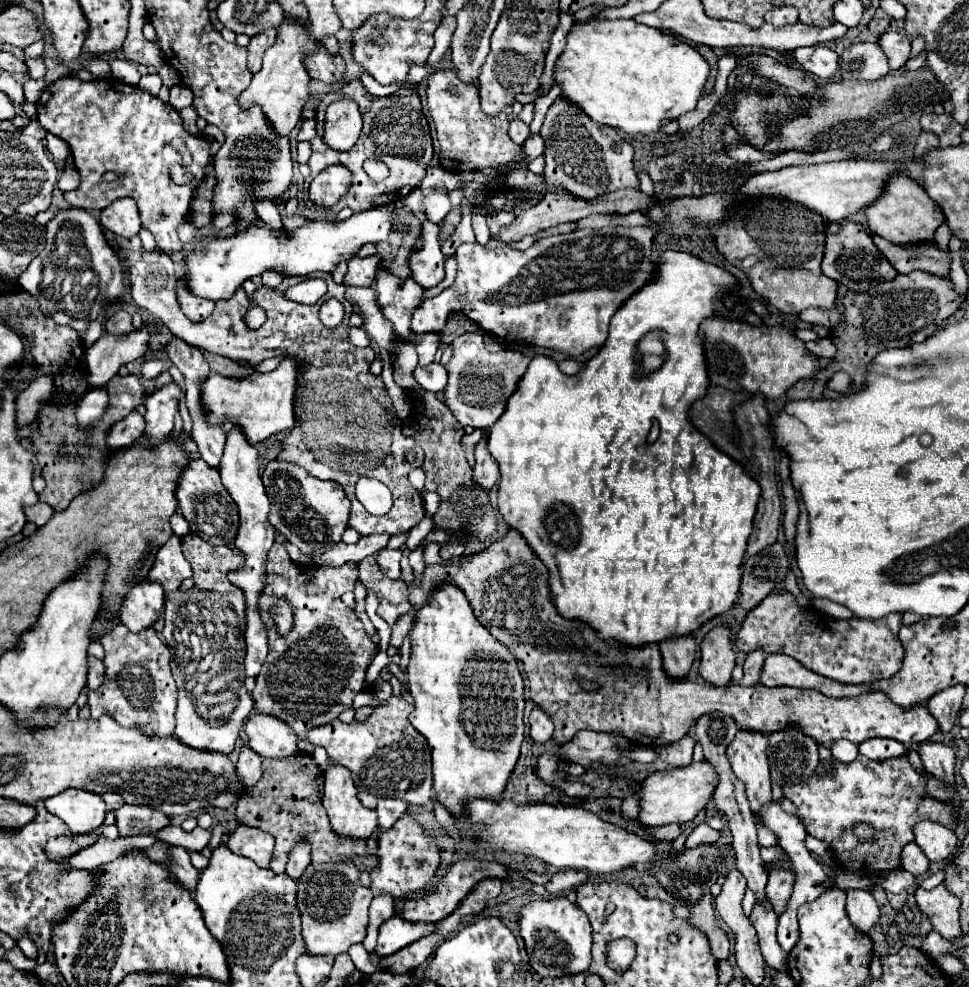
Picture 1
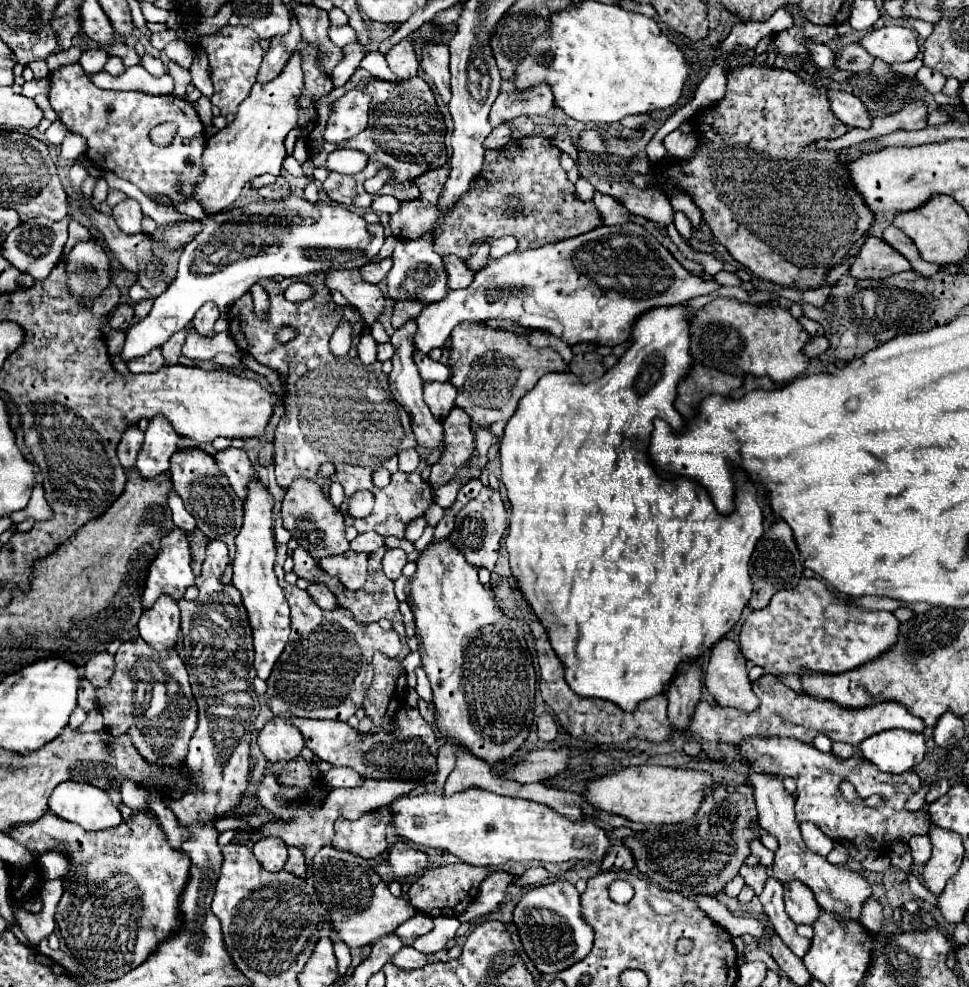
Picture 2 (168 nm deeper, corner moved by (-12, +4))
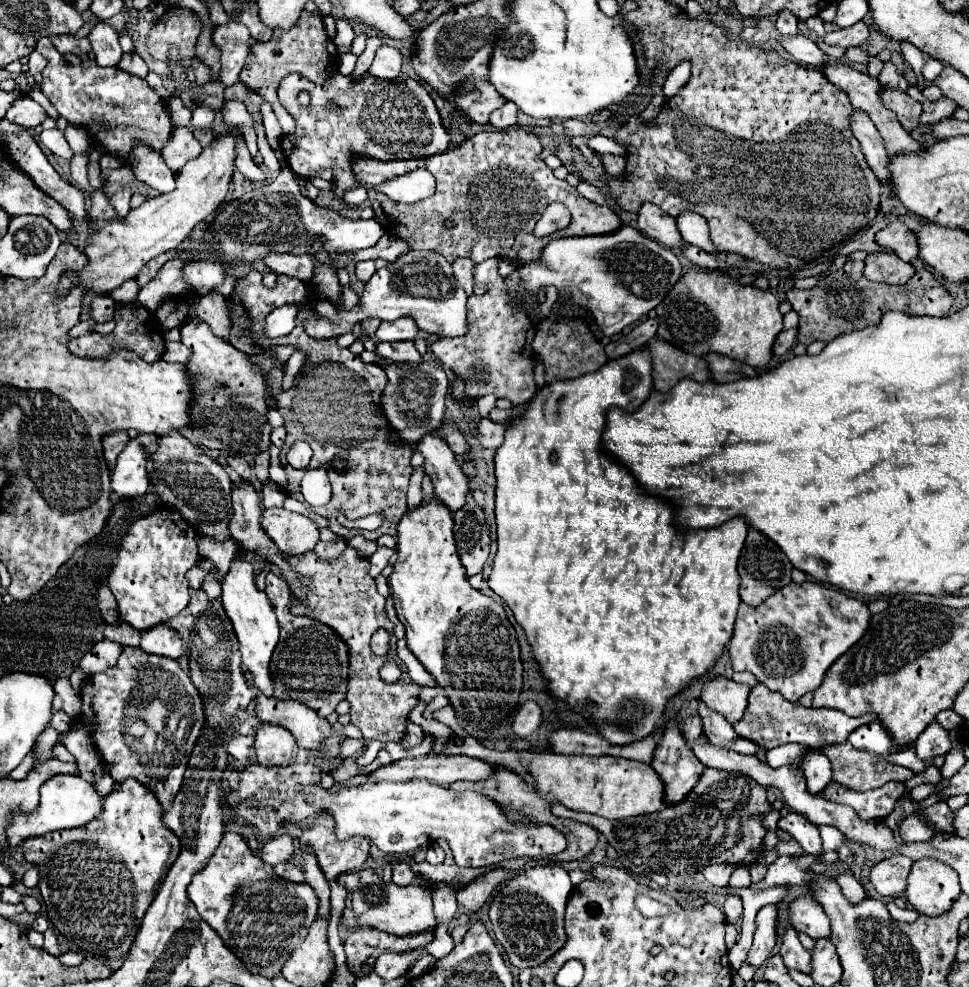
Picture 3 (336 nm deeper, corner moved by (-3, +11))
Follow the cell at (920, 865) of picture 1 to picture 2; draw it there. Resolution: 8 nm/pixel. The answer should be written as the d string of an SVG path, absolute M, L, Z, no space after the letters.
M920 835L920 837L914 837L910 839L910 851L912 851L912 857L914 857L914 863L916 865L924 865L930 861L930 855L932 855L932 843L928 839L928 835Z

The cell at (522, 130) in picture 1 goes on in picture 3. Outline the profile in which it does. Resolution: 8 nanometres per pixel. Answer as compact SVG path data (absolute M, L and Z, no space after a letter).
M505 102L501 108L493 110L489 116L489 124L497 130L507 130L517 124L517 106L513 102Z

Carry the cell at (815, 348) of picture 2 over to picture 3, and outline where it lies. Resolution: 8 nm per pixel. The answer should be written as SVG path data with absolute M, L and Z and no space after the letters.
M783 330L773 344L773 354L783 356L789 348L793 348L793 344L797 344L797 330Z

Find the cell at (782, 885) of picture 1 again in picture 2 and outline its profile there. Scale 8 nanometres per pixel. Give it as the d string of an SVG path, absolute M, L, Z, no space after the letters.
M800 881L784 883L784 903L786 903L786 913L794 923L812 925L820 911L814 893Z

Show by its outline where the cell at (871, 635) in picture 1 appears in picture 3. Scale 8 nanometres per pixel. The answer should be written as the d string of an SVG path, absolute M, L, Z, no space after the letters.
M791 582L755 608L741 602L735 620L735 632L729 642L731 666L735 672L739 670L751 672L769 690L779 692L789 702L797 702L803 694L819 688L827 668L865 634L869 618L871 618L869 608L861 600L847 596L841 590L825 588L823 584L817 582L803 582L803 584Z

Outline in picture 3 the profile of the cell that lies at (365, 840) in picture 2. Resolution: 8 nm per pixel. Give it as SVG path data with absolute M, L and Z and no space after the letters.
M317 816L313 826L303 830L299 842L311 848L329 882L345 872L361 870L369 856L369 840L347 840L337 844L337 840L333 840L333 820L329 820L329 816L325 820Z

